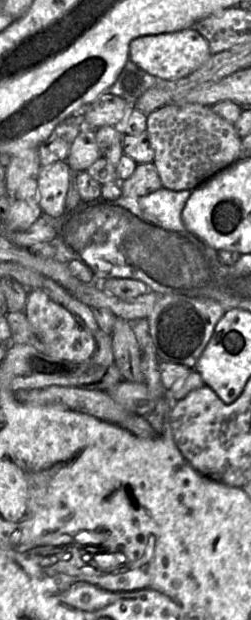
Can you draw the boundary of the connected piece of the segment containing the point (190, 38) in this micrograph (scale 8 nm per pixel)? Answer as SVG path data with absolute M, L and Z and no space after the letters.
M194 27L138 37L129 45L129 60L163 80L177 80L188 76L200 68L211 55L208 41Z

